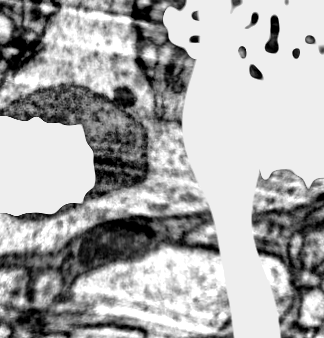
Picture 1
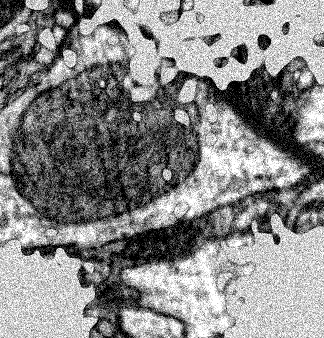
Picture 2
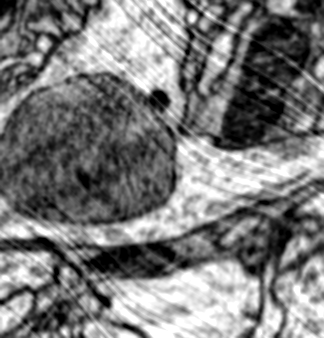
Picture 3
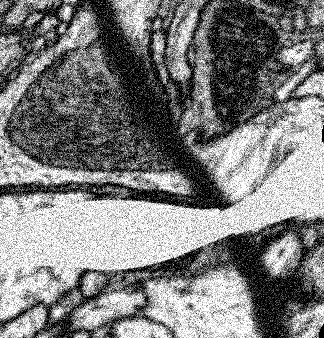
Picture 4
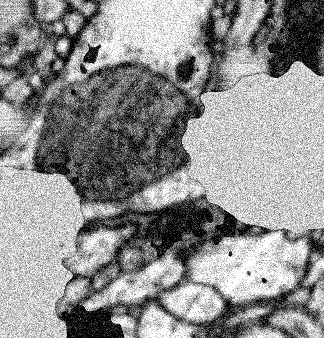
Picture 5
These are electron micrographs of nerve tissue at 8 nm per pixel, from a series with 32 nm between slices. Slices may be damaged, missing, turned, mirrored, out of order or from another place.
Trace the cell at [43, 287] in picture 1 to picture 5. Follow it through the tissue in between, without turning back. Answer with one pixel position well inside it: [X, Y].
[131, 259]

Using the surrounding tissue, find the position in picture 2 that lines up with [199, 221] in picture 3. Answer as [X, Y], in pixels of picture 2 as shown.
[224, 194]

